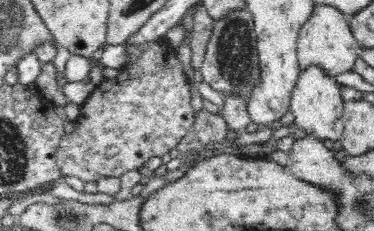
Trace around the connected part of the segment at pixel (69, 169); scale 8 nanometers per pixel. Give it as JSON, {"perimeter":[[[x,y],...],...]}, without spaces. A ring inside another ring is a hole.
{"perimeter":[[[164,36],[143,44],[126,44],[129,62],[119,70],[114,78],[103,80],[80,105],[79,116],[74,121],[71,133],[63,134],[56,158],[59,160],[62,177],[79,178],[84,183],[101,178],[119,178],[129,171],[145,166],[154,156],[161,157],[183,140],[194,125],[196,114],[191,107],[190,70],[169,45]]]}

